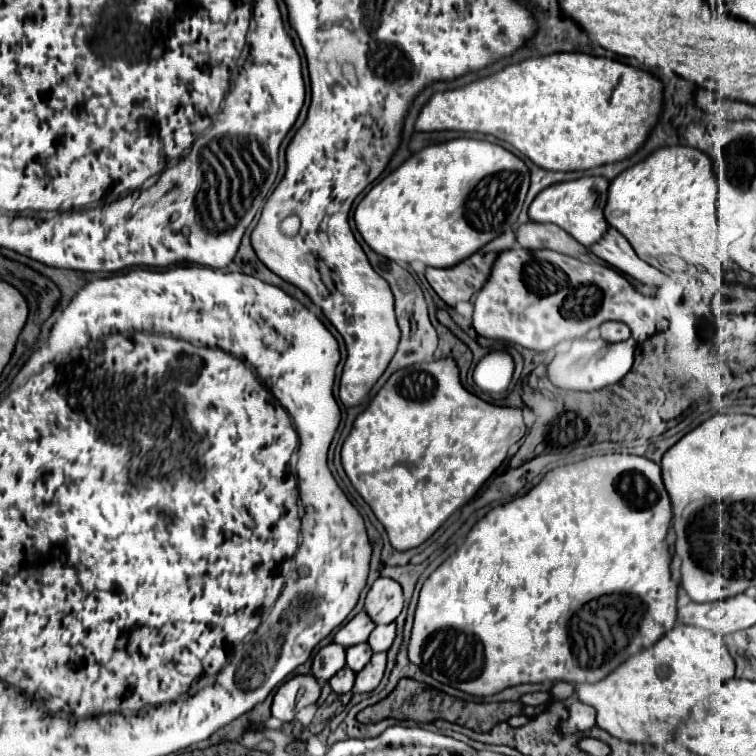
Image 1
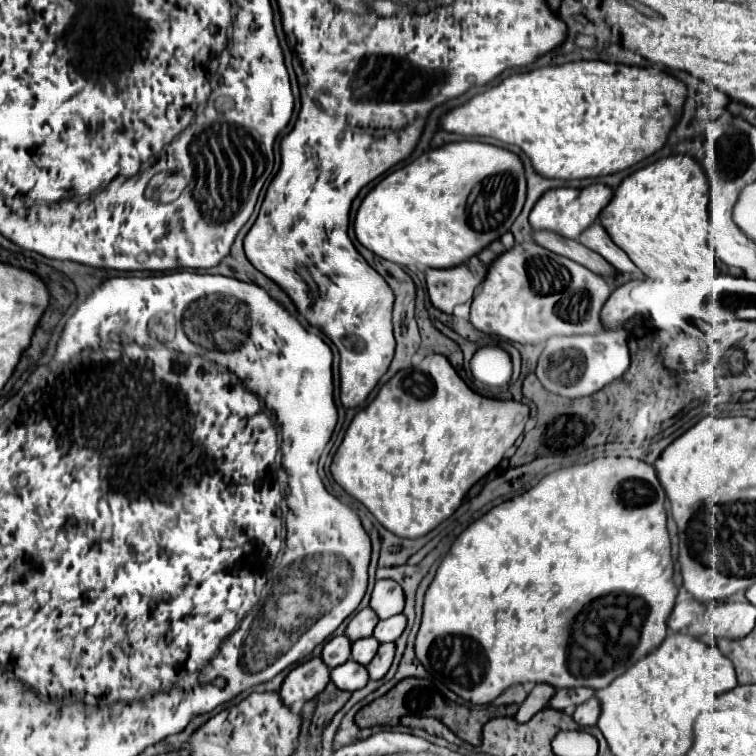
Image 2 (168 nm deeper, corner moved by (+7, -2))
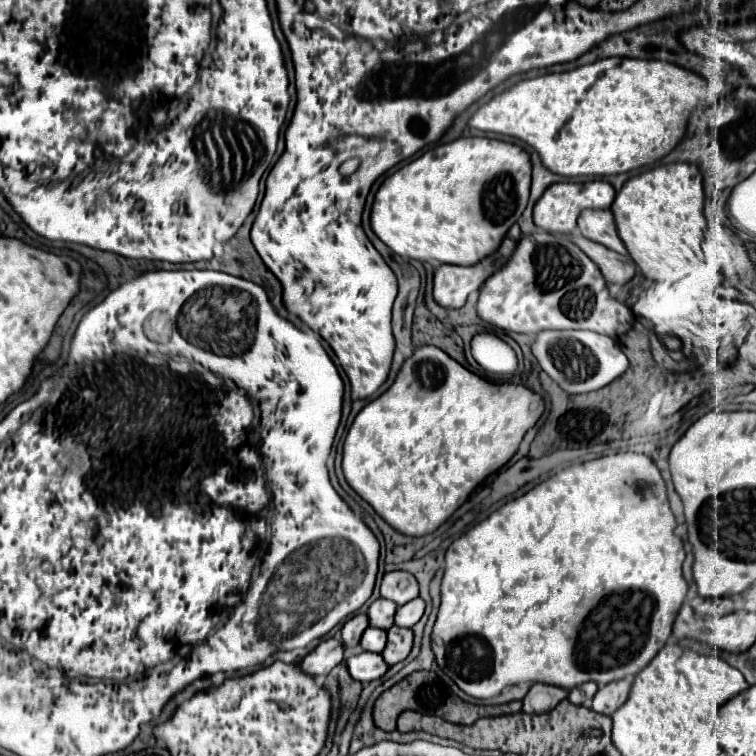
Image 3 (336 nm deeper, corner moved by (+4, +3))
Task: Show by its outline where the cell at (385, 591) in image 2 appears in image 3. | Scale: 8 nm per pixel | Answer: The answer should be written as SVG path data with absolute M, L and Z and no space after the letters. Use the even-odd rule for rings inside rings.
M404 570L388 572L388 574L384 574L380 592L382 592L382 598L394 600L396 604L402 606L408 600L418 596L418 582L410 572L404 572Z

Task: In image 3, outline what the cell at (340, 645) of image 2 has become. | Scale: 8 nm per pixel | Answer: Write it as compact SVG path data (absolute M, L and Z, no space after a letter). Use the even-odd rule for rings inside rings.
M356 614L354 618L350 618L342 628L344 646L356 646L366 628L368 628L368 616L366 614Z

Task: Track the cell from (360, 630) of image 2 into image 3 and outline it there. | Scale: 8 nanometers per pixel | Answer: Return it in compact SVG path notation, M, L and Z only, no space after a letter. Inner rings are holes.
M378 598L370 608L368 608L368 618L370 618L370 626L388 630L394 626L394 614L398 610L398 604L386 598Z

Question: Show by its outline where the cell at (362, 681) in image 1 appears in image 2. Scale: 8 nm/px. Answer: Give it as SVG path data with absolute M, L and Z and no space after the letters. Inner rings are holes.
M389 643L389 645L379 645L377 655L375 655L373 661L367 665L367 671L369 671L369 679L371 679L371 681L381 679L381 677L389 671L391 661L393 661L393 653L395 653L395 645L393 645L393 643Z

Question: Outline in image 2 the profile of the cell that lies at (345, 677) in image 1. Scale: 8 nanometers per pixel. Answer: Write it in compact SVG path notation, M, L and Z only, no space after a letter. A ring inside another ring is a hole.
M347 661L345 665L331 671L331 681L335 683L337 689L357 691L357 689L367 685L369 675L367 675L367 669L363 665L357 665L355 661Z

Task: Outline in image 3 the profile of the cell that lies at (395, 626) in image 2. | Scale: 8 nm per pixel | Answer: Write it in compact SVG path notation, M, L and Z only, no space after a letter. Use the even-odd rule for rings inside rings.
M414 598L408 604L400 606L396 612L396 626L404 626L404 628L412 628L424 614L424 600L422 598Z

